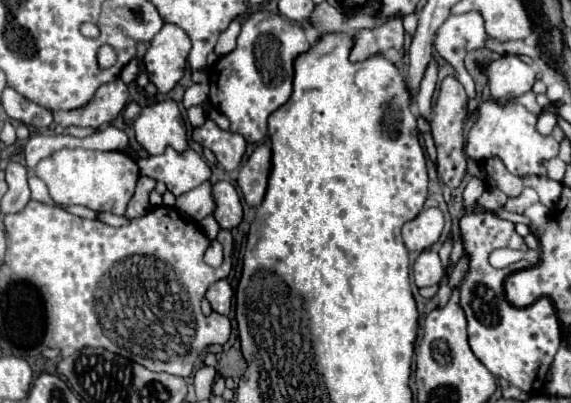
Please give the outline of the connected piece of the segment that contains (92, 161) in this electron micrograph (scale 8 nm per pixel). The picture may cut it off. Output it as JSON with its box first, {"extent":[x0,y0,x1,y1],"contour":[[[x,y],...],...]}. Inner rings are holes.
{"extent":[35,150,139,216],"contour":[[[59,150],[43,158],[35,166],[35,174],[47,184],[51,198],[61,206],[87,206],[95,212],[111,212],[123,216],[133,198],[139,180],[135,160],[125,152],[97,152],[97,150]]]}

